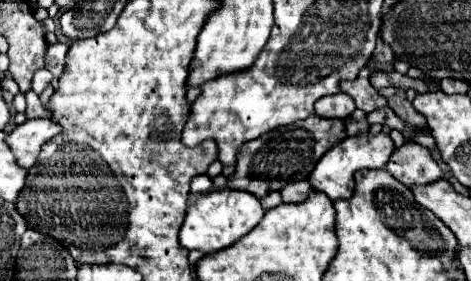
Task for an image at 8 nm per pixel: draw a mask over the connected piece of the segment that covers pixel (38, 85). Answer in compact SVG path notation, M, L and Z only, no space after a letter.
M37 72L32 78L32 90L40 95L50 84L52 75L49 72Z

